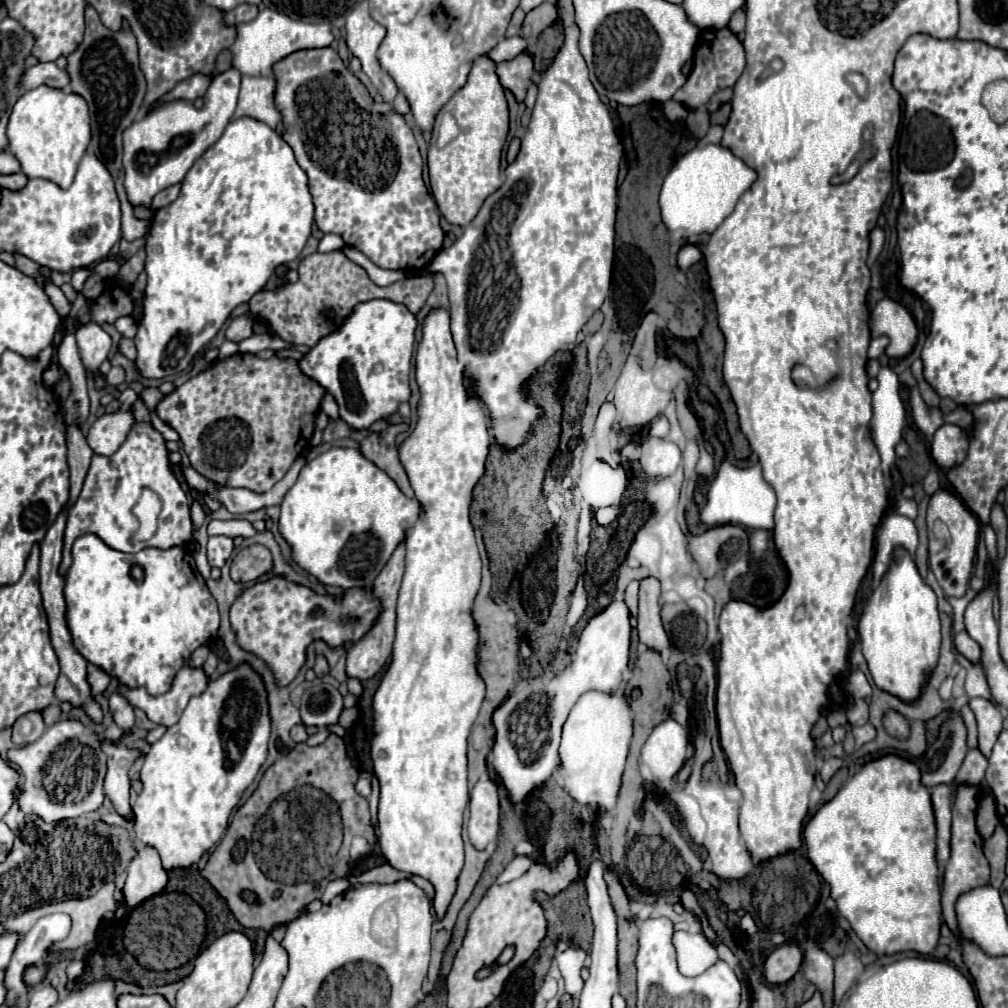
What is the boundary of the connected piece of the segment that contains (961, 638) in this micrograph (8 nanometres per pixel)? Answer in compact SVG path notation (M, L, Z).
M961 631L961 633L957 633L955 635L955 647L957 647L957 651L963 655L963 657L967 657L973 665L981 665L981 647L979 647L979 643L975 643L971 637L967 637L967 633L965 631Z

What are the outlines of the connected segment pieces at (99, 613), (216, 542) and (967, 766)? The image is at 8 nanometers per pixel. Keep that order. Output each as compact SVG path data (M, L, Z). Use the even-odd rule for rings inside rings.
M81 535L75 543L73 543L73 563L65 575L65 601L67 601L67 627L71 631L71 639L73 639L73 647L95 667L103 669L109 677L117 677L121 685L125 687L145 687L149 691L149 695L163 695L171 689L171 683L177 675L177 671L189 663L191 653L199 647L205 645L209 641L215 639L217 629L219 629L219 611L217 611L217 603L213 599L213 595L209 593L205 579L199 575L199 571L195 569L195 561L193 555L185 549L185 547L171 547L171 549L143 549L139 553L121 553L115 549L109 549L97 535Z
M217 535L217 537L209 537L209 545L207 545L207 557L211 567L223 567L225 561L231 557L233 553L233 539L225 537L225 535Z
M971 749L959 769L959 775L955 777L955 783L977 787L985 779L985 769L987 769L987 759L981 755L979 749Z

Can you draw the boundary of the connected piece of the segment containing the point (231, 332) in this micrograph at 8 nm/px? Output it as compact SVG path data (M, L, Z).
M245 313L245 315L237 317L237 319L233 319L231 325L227 327L225 335L227 335L229 341L235 341L235 343L251 337L253 335L253 317L249 313Z

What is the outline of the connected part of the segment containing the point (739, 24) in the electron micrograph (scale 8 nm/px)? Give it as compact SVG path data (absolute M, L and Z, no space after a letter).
M743 9L735 11L735 15L731 17L731 21L729 21L727 27L729 27L733 33L741 33L741 31L745 29L745 11L743 11Z

